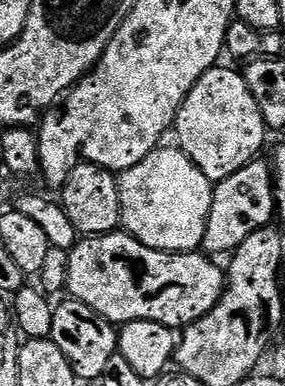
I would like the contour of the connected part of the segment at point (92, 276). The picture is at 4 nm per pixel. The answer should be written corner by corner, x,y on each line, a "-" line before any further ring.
124,230
80,239
67,256
65,286
74,301
87,304
122,326
139,320
184,328
212,312
227,287
227,274
201,252
148,248

